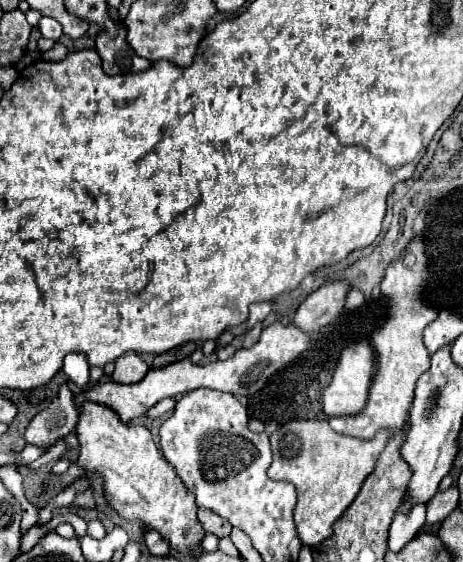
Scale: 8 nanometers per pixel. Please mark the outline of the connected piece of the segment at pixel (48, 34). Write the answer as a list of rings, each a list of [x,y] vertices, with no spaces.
[[[41,17],[41,21],[39,21],[39,31],[41,31],[41,35],[43,35],[45,39],[53,39],[53,41],[57,41],[57,39],[63,35],[61,25],[59,25],[53,17]]]

